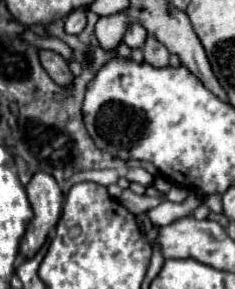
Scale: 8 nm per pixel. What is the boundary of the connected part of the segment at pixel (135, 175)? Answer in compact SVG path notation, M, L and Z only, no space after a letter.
M129 168L127 170L127 180L129 182L139 182L143 186L151 186L153 184L153 176L145 168Z

